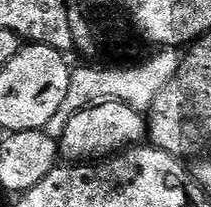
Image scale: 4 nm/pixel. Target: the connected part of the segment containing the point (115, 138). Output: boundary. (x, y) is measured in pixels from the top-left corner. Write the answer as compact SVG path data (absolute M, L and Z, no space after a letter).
M100 101L98 105L88 105L75 115L75 119L71 119L71 123L67 123L67 131L63 131L59 139L59 153L69 163L96 163L140 146L146 137L145 113L135 111L135 107L127 107L127 103Z

